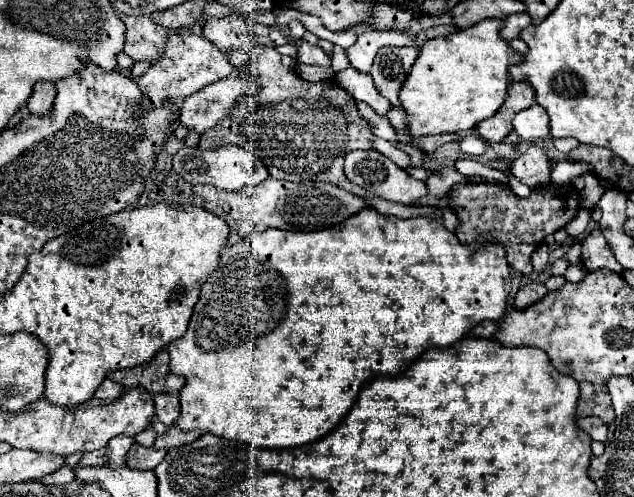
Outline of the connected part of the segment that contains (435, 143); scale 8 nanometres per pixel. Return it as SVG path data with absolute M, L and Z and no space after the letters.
M437 134L437 136L423 136L423 138L415 138L417 148L425 150L425 152L433 152L435 148L447 144L447 142L455 142L459 140L457 134Z

